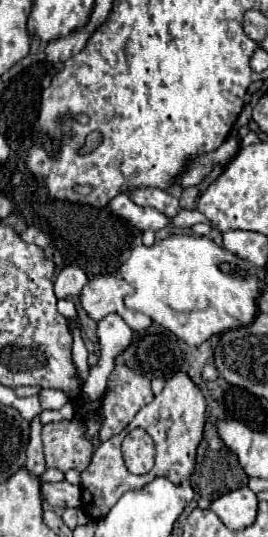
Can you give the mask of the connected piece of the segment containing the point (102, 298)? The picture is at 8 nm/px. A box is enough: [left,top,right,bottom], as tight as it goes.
[79,274,151,330]

